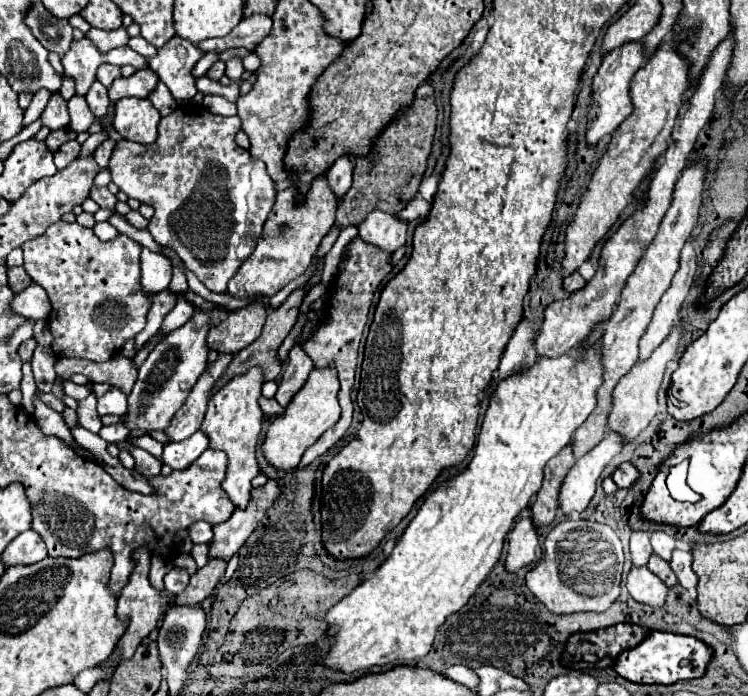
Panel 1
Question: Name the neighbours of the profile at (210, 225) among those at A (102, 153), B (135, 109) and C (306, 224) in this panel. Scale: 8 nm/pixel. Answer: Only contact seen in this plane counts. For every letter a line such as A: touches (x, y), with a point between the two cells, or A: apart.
A: touches (111, 155)
B: touches (146, 143)
C: touches (255, 244)

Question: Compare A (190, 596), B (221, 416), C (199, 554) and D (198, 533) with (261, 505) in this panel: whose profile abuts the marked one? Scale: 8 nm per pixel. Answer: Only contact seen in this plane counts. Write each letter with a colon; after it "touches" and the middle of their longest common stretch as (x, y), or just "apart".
A: touches (218, 558)
B: touches (247, 504)
C: touches (208, 551)
D: touches (212, 534)

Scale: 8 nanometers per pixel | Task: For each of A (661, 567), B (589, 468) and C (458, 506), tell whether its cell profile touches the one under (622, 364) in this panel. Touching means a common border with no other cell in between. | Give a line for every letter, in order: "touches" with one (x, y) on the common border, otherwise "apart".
A: apart
B: touches (594, 447)
C: touches (595, 393)

